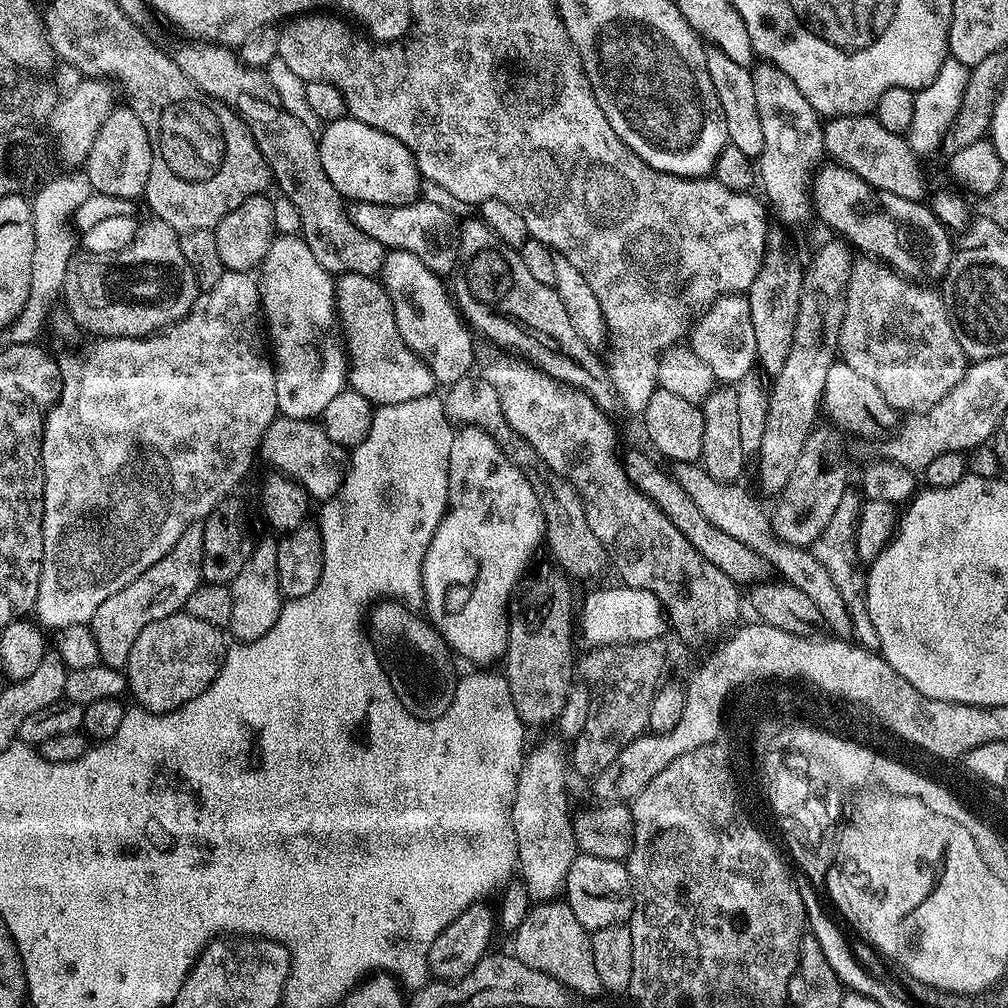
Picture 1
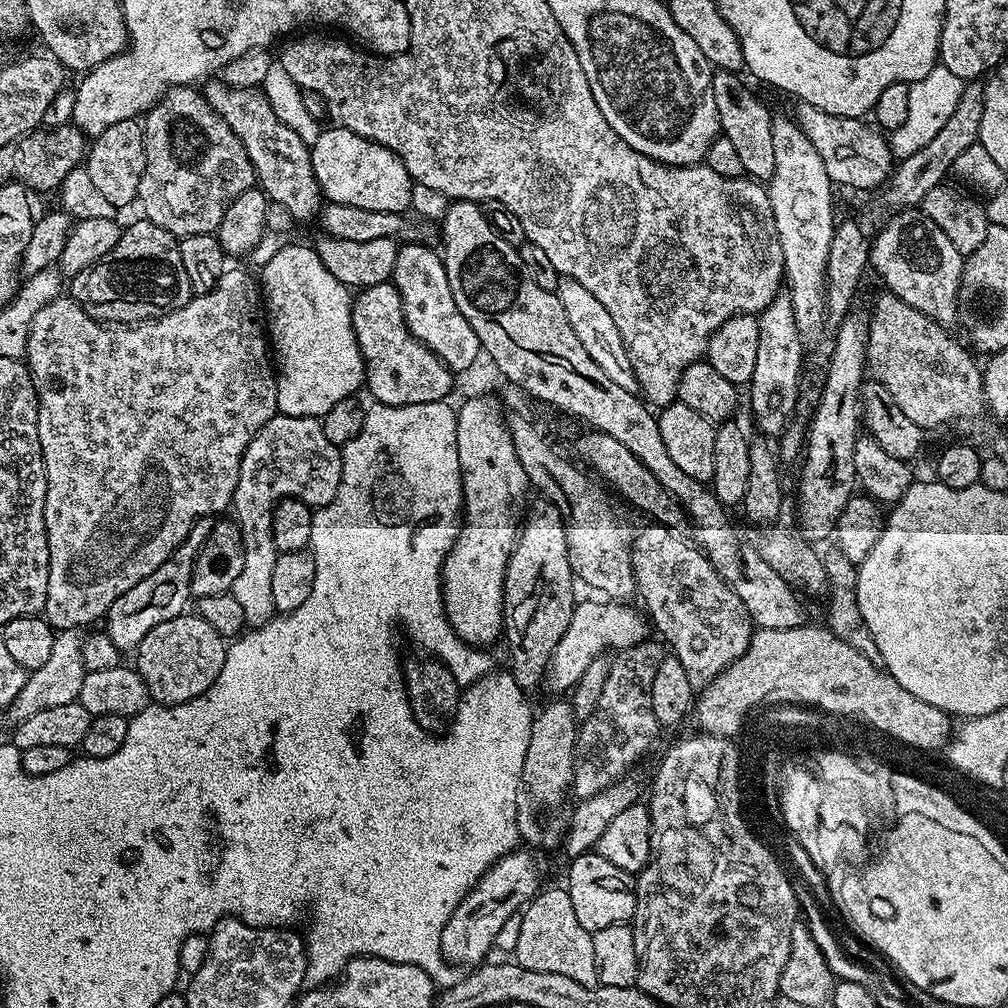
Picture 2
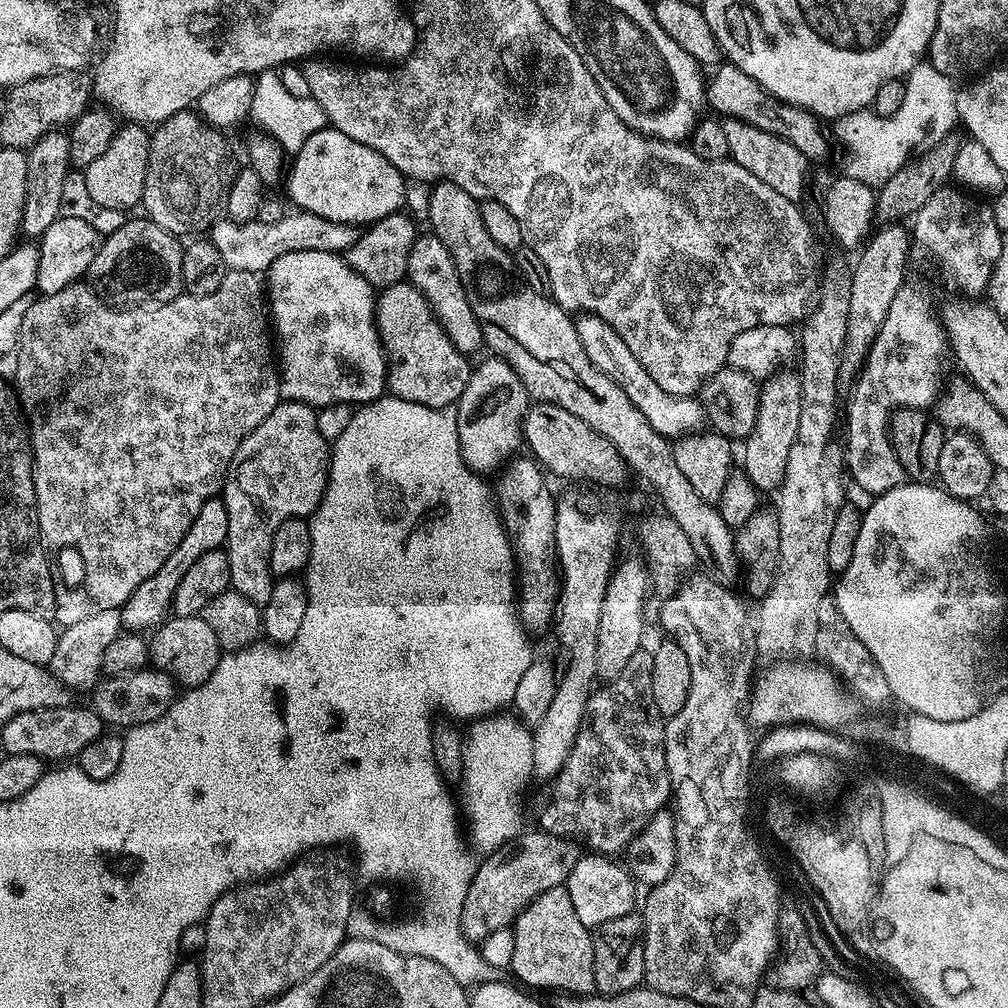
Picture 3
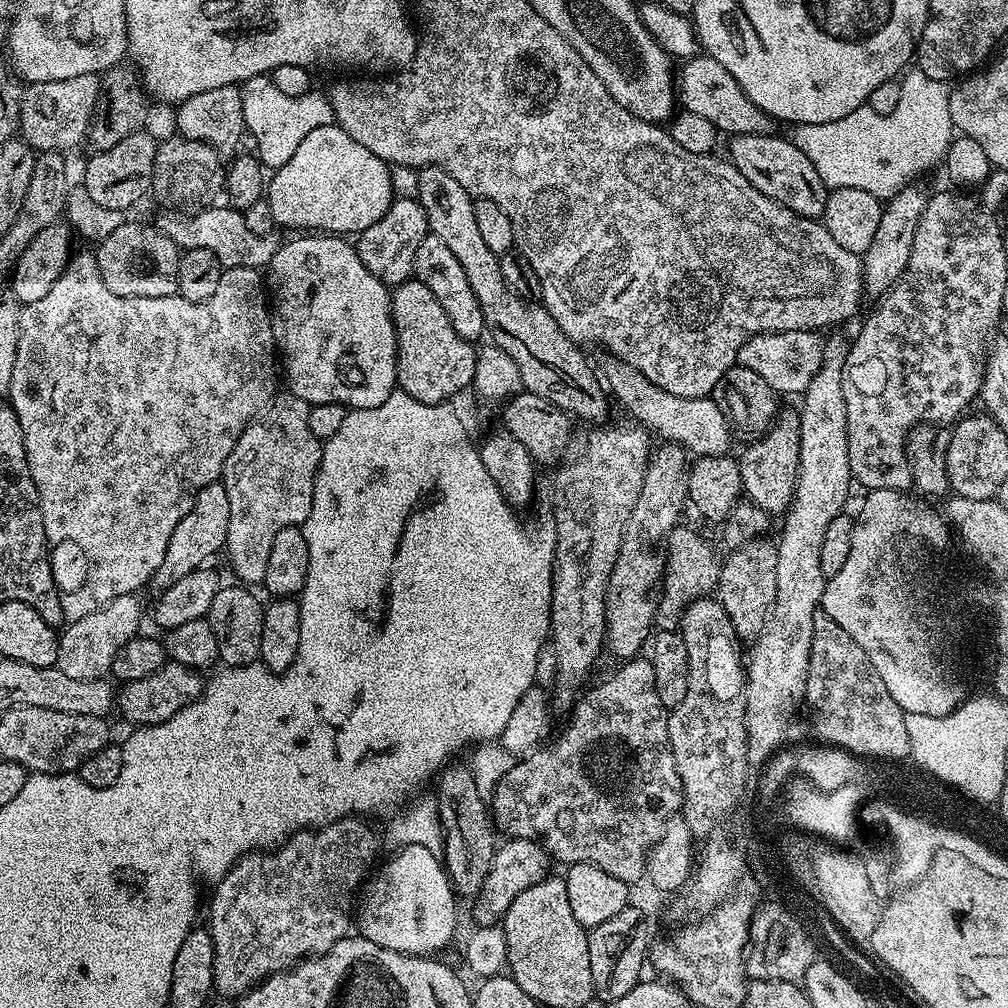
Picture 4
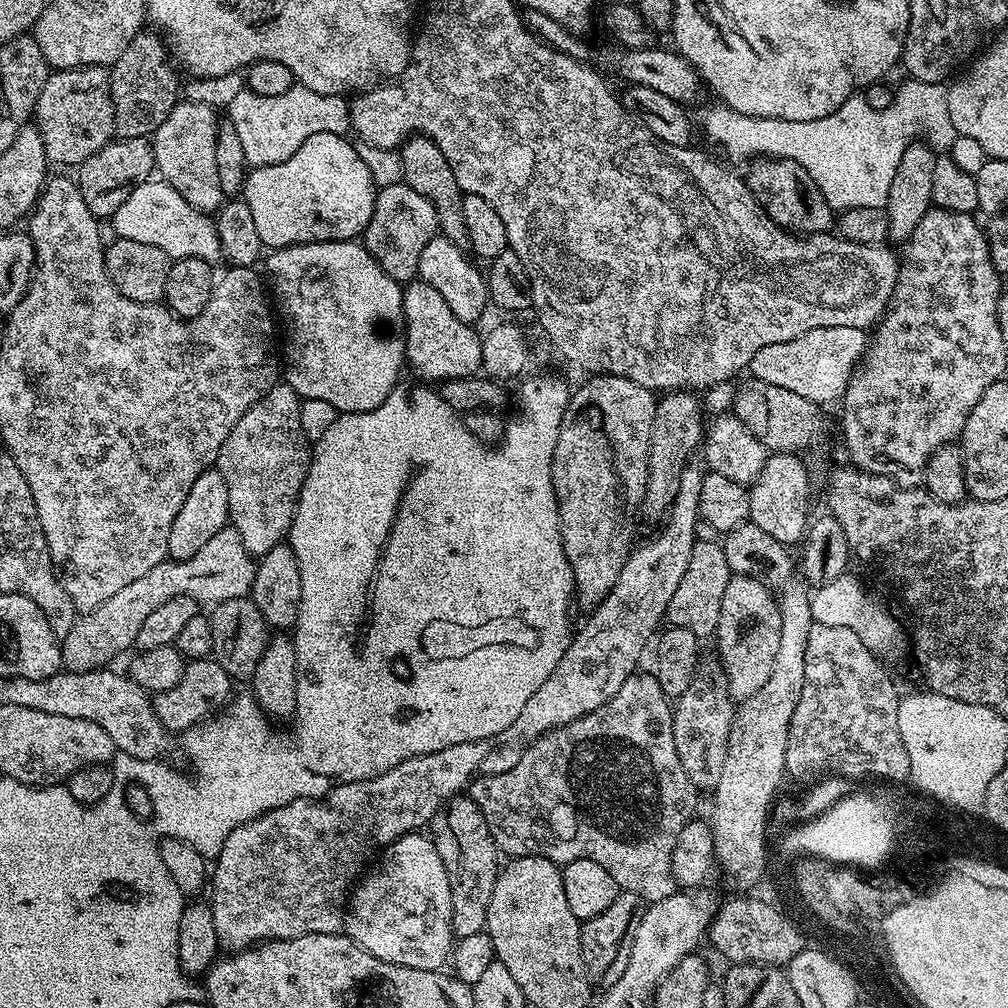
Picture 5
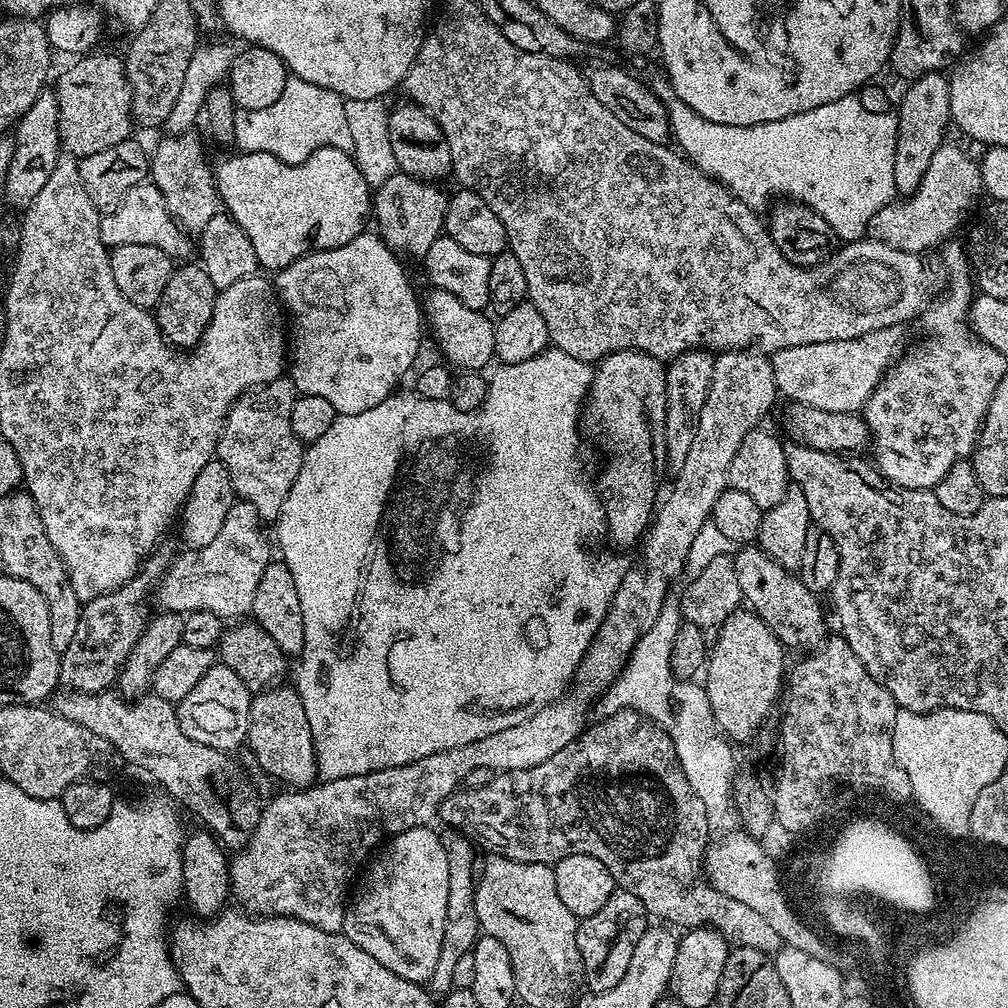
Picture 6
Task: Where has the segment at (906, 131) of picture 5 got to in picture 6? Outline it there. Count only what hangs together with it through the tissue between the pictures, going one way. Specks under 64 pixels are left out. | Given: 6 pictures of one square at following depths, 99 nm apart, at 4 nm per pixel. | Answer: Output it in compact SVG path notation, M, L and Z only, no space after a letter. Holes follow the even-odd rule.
M667 79L651 81L650 87L666 106L675 147L707 176L725 184L739 200L746 202L746 206L757 210L767 209L773 203L772 195L777 192L780 198L791 198L810 205L815 212L822 214L822 218L826 218L837 241L851 242L865 235L870 218L892 203L897 195L894 186L896 117L892 112L870 114L862 106L859 95L838 98L838 102L826 102L826 106L774 122L762 122L758 126L726 126L694 114L686 102L677 98Z

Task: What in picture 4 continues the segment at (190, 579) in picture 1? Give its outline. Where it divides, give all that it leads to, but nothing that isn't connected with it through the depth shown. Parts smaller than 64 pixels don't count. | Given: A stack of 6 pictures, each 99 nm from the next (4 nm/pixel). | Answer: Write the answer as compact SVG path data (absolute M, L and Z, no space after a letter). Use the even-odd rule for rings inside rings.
M217 482L198 490L194 498L194 506L178 526L174 526L174 534L170 534L170 546L166 546L166 558L162 558L162 566L151 578L151 587L163 590L174 586L186 574L205 567L208 559L216 551L223 549L226 545L226 534L230 530L230 498L226 494L223 483Z

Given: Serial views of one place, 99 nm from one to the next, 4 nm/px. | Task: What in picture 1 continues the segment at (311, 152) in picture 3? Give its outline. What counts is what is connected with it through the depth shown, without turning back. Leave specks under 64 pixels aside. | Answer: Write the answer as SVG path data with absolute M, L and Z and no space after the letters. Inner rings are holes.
M343 119L333 124L325 123L319 133L318 143L322 170L326 170L326 178L334 182L345 201L361 200L386 206L416 203L422 177L406 145L398 142L398 138L390 138L390 134L382 130L374 130L374 126L366 126L366 122Z

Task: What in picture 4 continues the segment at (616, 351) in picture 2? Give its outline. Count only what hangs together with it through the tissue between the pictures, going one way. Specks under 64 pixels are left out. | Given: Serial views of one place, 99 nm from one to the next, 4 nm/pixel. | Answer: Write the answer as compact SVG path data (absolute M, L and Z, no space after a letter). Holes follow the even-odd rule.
M608 358L604 364L602 380L610 393L629 412L631 419L647 428L649 433L660 435L664 442L682 444L693 457L723 456L729 451L728 443L734 437L730 431L728 419L716 405L715 399L699 396L698 398L678 398L650 382L644 374L624 360Z

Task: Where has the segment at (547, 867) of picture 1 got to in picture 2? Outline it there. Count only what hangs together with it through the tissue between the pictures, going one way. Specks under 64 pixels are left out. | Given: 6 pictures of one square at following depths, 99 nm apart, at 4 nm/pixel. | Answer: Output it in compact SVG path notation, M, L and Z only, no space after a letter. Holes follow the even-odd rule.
M567 699L546 705L532 717L530 742L517 792L517 830L519 839L528 843L525 845L529 849L556 848L565 843L572 819L573 805L568 804L568 792L570 796L577 731L578 721Z

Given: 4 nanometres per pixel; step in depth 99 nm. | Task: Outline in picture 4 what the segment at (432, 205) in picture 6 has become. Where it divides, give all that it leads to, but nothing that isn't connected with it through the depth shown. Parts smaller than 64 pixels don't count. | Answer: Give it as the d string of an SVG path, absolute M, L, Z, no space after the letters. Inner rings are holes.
M393 199L386 214L382 214L382 218L378 218L374 235L376 235L376 256L372 256L371 235L364 234L359 237L358 251L362 258L362 266L366 266L366 270L370 270L370 274L374 274L374 278L378 278L389 286L405 284L406 281L413 279L418 258L418 246L422 246L422 238L430 235L428 219L419 199Z

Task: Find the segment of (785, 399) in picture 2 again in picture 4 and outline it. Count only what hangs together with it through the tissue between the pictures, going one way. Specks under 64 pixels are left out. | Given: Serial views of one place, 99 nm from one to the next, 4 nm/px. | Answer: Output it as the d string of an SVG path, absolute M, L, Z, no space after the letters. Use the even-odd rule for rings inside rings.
M795 407L777 415L766 435L751 441L748 448L738 456L740 486L743 495L757 504L763 512L783 514L788 511L794 498L798 478L798 450L802 446L800 437L800 414Z

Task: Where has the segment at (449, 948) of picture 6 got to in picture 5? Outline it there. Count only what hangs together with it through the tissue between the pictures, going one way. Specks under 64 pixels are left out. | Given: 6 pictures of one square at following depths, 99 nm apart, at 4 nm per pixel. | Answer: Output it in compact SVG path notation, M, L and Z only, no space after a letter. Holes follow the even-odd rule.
M457 794L446 801L443 808L437 810L430 825L430 839L438 850L438 858L442 858L442 866L446 866L446 878L450 878L453 937L464 939L483 933L488 922L490 894L494 894L496 877L499 876L502 867L502 853L490 834L490 826L486 826L482 810L478 810L471 795Z

